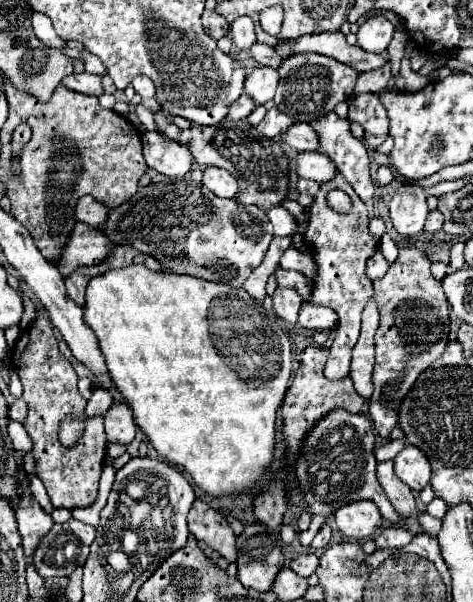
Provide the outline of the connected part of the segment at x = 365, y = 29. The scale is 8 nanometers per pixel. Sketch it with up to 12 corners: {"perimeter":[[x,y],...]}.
{"perimeter":[[369,18],[357,30],[357,44],[381,54],[393,38],[387,18]]}

